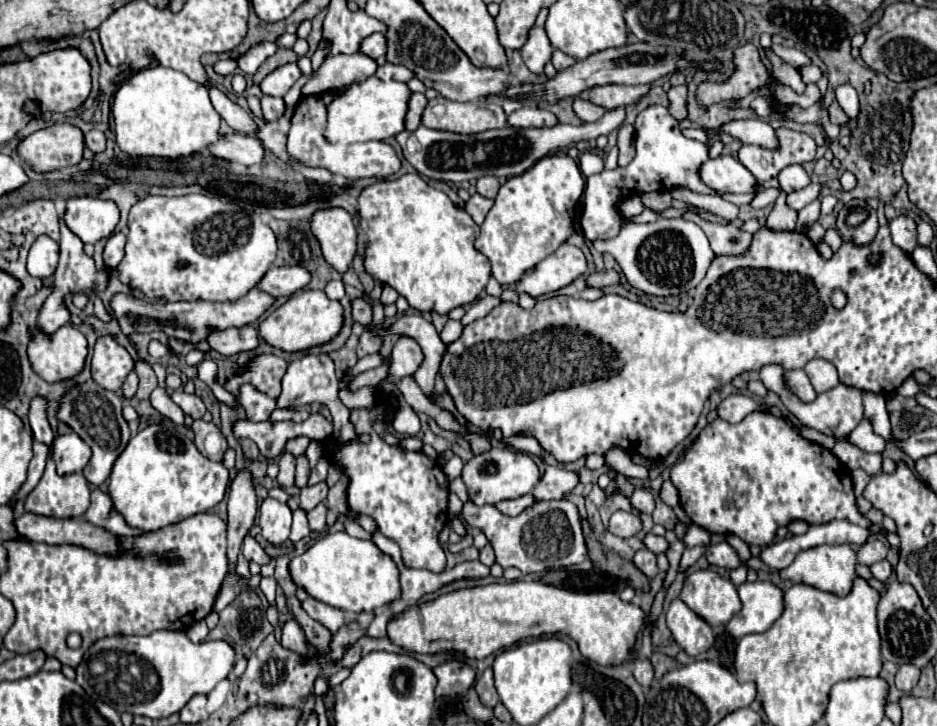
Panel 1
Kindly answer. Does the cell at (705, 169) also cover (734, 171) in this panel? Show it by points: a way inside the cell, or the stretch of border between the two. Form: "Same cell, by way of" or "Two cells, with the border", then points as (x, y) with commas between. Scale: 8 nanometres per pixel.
Same cell, by way of (723, 181)

